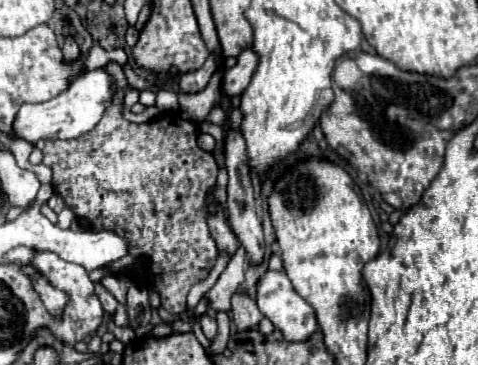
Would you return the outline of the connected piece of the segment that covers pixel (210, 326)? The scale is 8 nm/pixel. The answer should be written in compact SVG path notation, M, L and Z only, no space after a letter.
M208 313L208 315L202 315L202 319L200 319L200 325L202 325L202 331L204 331L204 335L210 339L210 341L214 341L214 337L216 337L216 333L218 333L218 325L216 325L216 319Z

